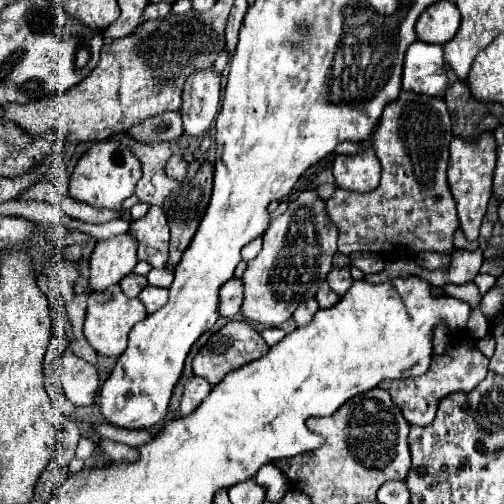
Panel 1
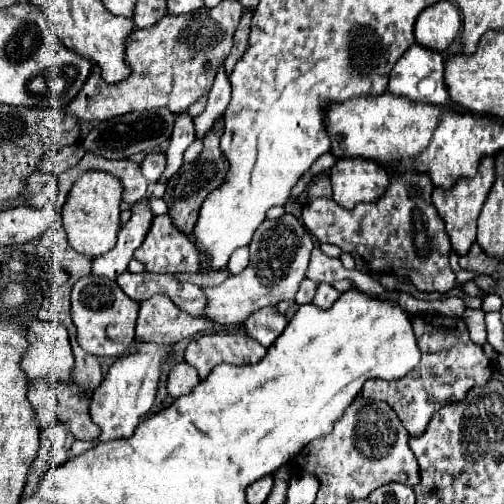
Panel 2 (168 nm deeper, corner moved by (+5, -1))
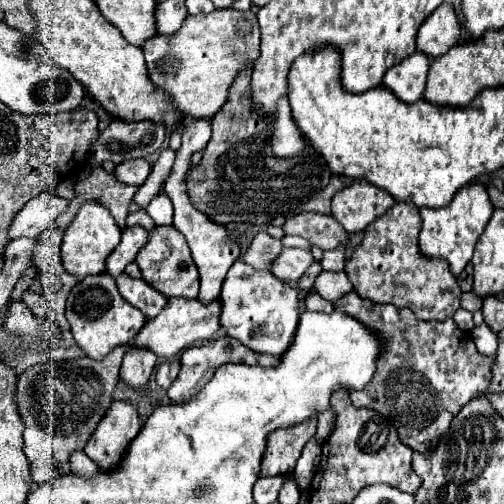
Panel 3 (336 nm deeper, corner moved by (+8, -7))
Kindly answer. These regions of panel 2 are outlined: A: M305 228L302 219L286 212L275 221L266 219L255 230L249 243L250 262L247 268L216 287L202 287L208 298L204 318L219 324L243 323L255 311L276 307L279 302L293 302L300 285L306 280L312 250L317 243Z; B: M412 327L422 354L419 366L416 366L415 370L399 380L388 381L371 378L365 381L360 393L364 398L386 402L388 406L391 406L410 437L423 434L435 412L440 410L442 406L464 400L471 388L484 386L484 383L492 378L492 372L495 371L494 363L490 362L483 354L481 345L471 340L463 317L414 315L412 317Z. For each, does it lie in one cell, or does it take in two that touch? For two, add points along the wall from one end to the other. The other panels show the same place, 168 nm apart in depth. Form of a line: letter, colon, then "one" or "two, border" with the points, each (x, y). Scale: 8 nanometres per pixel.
A: one
B: one

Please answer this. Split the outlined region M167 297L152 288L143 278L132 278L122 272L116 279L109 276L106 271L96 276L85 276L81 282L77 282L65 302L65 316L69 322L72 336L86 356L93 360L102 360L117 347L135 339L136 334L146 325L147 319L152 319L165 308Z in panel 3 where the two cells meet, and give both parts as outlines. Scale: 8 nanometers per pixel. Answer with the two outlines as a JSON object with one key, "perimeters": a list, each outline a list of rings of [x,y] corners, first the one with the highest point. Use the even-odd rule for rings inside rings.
{"perimeters":[[[[106,271],[96,276],[85,276],[81,282],[76,283],[66,299],[65,316],[69,322],[74,340],[85,352],[85,355],[93,358],[93,360],[102,360],[111,351],[115,351],[117,347],[123,347],[124,344],[135,339],[136,334],[141,332],[141,328],[147,322],[147,317],[141,310],[124,300],[118,291],[118,287],[116,287],[115,279],[109,276]]],[[[122,272],[116,276],[115,283],[124,300],[141,310],[147,319],[158,316],[168,302],[167,297],[152,288],[143,278],[132,278]]]]}

